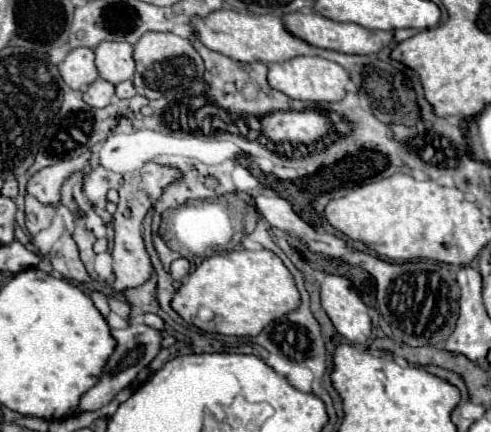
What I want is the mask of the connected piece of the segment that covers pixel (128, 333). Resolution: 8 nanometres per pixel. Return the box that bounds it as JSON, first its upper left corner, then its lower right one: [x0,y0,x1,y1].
[78,323,162,411]

